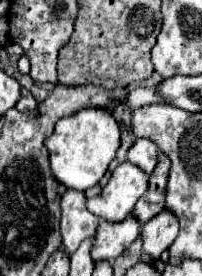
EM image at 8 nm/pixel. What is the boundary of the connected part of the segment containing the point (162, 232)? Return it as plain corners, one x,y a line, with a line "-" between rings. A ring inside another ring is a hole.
162,210
158,216
154,216
142,226
144,252
148,252
152,258
160,258
160,254
172,246
176,236
178,218
170,210

